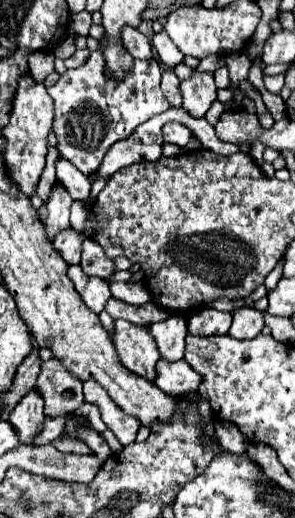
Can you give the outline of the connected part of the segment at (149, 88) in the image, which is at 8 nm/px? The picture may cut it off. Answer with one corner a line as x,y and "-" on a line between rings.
101,40
99,44
101,48
91,52
89,60
83,66
67,70
57,80
57,84
47,90
47,94
55,102
53,132
57,136
57,148
65,160
69,160
87,176
99,170
105,152
115,142
125,140
139,124
171,108
159,88
161,66
157,60
135,60
133,70
125,76
125,80
109,80
103,74
105,40

